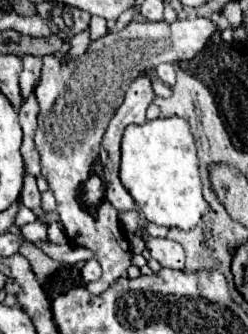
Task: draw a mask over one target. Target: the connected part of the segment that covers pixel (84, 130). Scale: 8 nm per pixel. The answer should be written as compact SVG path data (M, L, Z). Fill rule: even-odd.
M205 17L177 19L175 23L129 23L119 33L109 33L89 45L85 55L75 57L71 63L61 65L59 53L43 59L43 75L35 87L39 101L39 125L35 131L35 147L41 155L43 177L57 199L57 213L65 227L65 235L77 247L93 251L103 267L103 275L85 289L93 295L103 293L111 283L127 277L131 265L131 247L123 231L99 231L95 219L79 201L85 181L91 175L91 165L97 159L101 139L113 113L137 75L157 67L159 63L175 63L193 59L211 35L217 31L215 23Z

